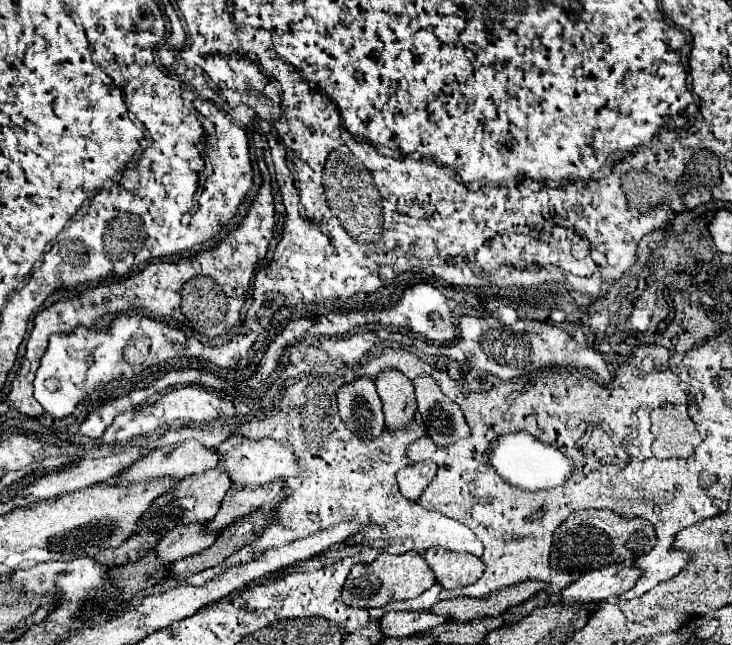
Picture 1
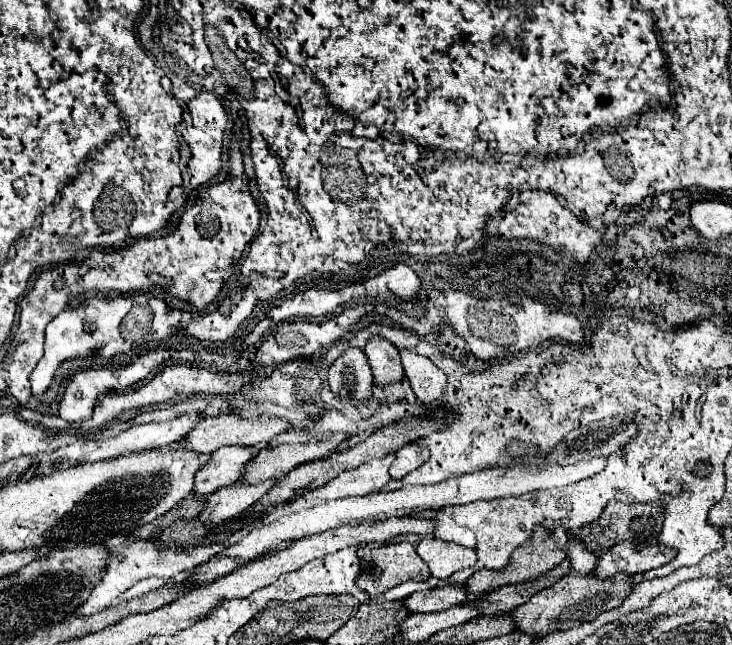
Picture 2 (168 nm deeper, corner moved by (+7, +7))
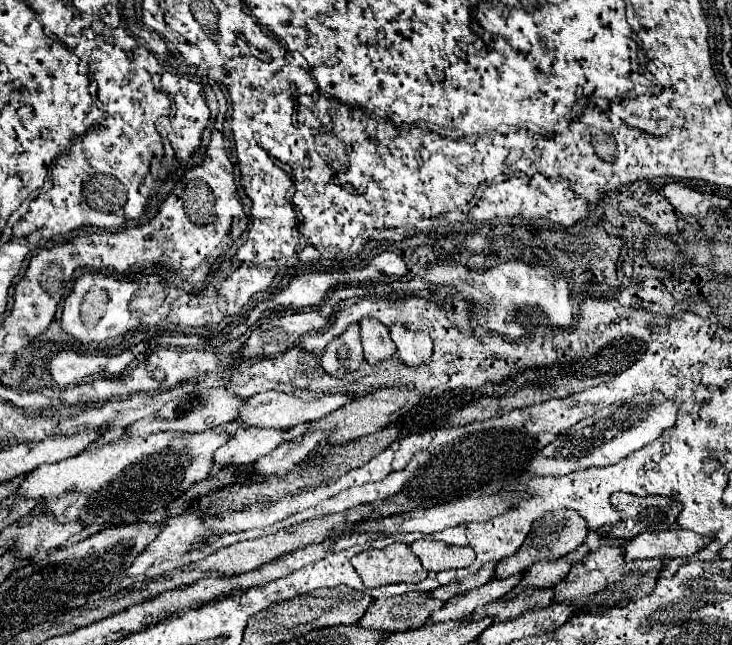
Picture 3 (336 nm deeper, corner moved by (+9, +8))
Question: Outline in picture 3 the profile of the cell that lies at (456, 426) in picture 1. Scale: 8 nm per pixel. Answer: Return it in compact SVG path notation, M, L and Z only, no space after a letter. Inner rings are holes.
M392 326L390 336L398 348L400 360L412 370L428 368L432 358L432 340L424 332L410 332L404 326Z

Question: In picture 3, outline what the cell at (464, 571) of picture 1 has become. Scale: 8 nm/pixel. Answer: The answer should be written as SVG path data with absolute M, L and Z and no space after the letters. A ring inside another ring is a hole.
M422 538L412 542L410 548L420 558L424 570L428 572L466 568L474 562L474 550L470 546L450 546L450 544Z

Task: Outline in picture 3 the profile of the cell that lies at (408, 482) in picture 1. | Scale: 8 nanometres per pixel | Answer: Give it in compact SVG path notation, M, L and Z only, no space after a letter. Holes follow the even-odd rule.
M424 432L424 434L410 434L410 436L404 436L398 444L398 450L394 454L394 462L392 462L392 470L404 470L406 464L410 462L410 458L420 452L420 450L426 450L430 440L432 440L434 432Z

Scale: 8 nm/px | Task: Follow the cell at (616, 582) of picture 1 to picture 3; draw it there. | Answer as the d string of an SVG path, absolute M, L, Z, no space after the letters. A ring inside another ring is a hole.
M666 530L666 532L646 532L634 536L624 546L624 560L650 560L650 558L678 558L692 556L702 548L706 540L702 536L694 536L694 532L682 530Z

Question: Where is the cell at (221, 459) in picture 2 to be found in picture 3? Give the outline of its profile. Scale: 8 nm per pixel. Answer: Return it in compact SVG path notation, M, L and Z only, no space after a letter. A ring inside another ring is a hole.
M248 428L238 430L224 446L214 452L214 466L248 466L270 454L284 442L286 430Z

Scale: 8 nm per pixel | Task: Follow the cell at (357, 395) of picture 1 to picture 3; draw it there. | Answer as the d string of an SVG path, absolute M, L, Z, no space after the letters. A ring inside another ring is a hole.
M352 324L342 336L334 338L322 354L322 368L334 378L344 378L364 362L358 324Z

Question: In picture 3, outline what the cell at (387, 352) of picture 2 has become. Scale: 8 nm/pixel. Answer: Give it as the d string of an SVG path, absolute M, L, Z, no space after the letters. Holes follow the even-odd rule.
M374 318L362 320L360 322L360 336L362 336L364 358L370 366L380 366L380 362L394 356L396 346L390 340L388 328L382 322L378 322Z

